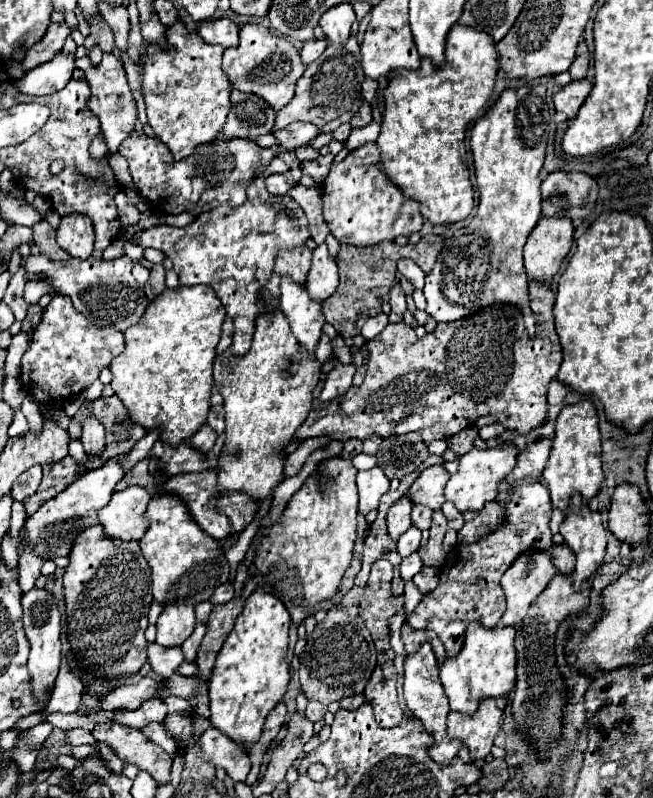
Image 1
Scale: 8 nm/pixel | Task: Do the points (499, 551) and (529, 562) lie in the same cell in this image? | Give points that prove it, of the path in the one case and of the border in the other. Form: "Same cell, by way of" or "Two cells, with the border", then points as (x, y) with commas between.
Two cells, with the border (498, 625), (506, 610), (505, 595), (500, 583), (502, 575), (524, 553), (539, 551), (549, 554)

